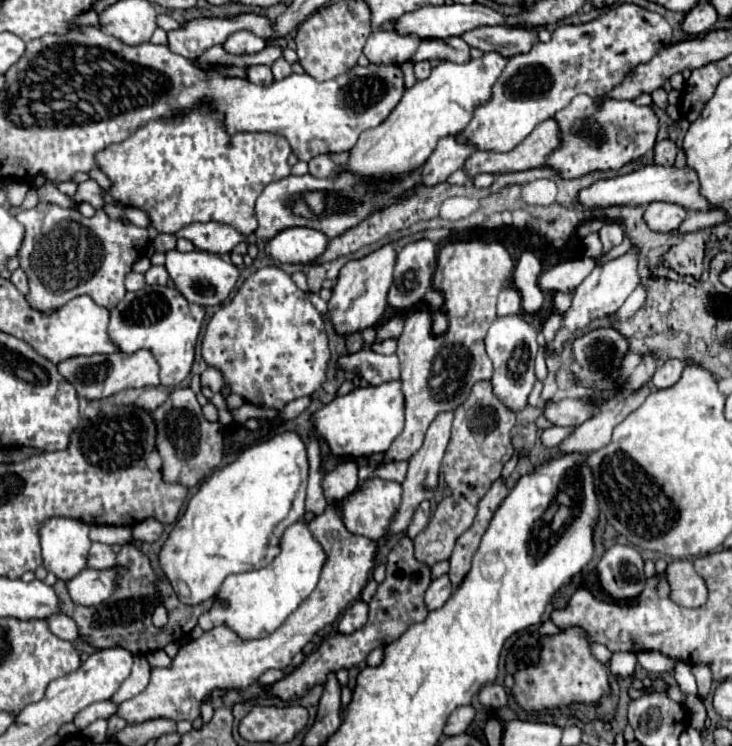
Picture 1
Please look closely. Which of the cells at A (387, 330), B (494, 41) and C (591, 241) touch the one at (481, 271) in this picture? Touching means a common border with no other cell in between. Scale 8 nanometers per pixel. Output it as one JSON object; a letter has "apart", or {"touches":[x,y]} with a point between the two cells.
{"A":{"touches":[403,326]},"B":"apart","C":"apart"}

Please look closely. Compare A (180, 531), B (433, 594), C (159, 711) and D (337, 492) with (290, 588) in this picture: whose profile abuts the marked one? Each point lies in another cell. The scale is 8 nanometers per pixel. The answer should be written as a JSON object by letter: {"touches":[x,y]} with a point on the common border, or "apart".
{"A":{"touches":[259,567]},"B":"apart","C":{"touches":[295,609]},"D":"apart"}

